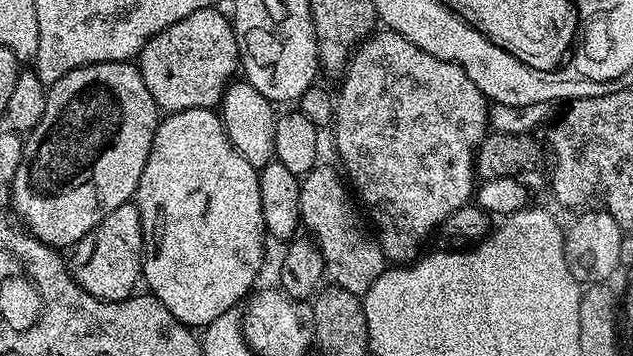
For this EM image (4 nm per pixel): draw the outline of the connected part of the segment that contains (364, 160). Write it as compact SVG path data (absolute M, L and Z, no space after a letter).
M388 29L378 30L358 46L349 59L348 67L343 72L344 79L345 84L342 85L341 92L338 90L335 95L337 114L331 128L333 143L337 146L337 155L341 158L342 165L345 166L344 174L347 176L356 198L363 204L367 215L367 210L369 210L368 218L371 223L371 218L373 218L372 226L375 228L375 238L380 243L386 260L393 265L412 263L422 254L421 246L428 239L430 242L431 236L436 232L439 224L447 221L447 217L451 217L451 213L455 213L455 209L470 206L471 200L474 198L475 153L480 149L481 142L485 140L487 128L490 126L490 100L486 99L485 94L479 89L479 85L475 85L475 81L471 81L471 77L467 77L467 73L463 73L463 69L459 65L455 65L451 61L443 61L439 57L431 57L431 53L423 53L423 49L419 49L419 45L411 45L411 41L407 41L407 37Z

